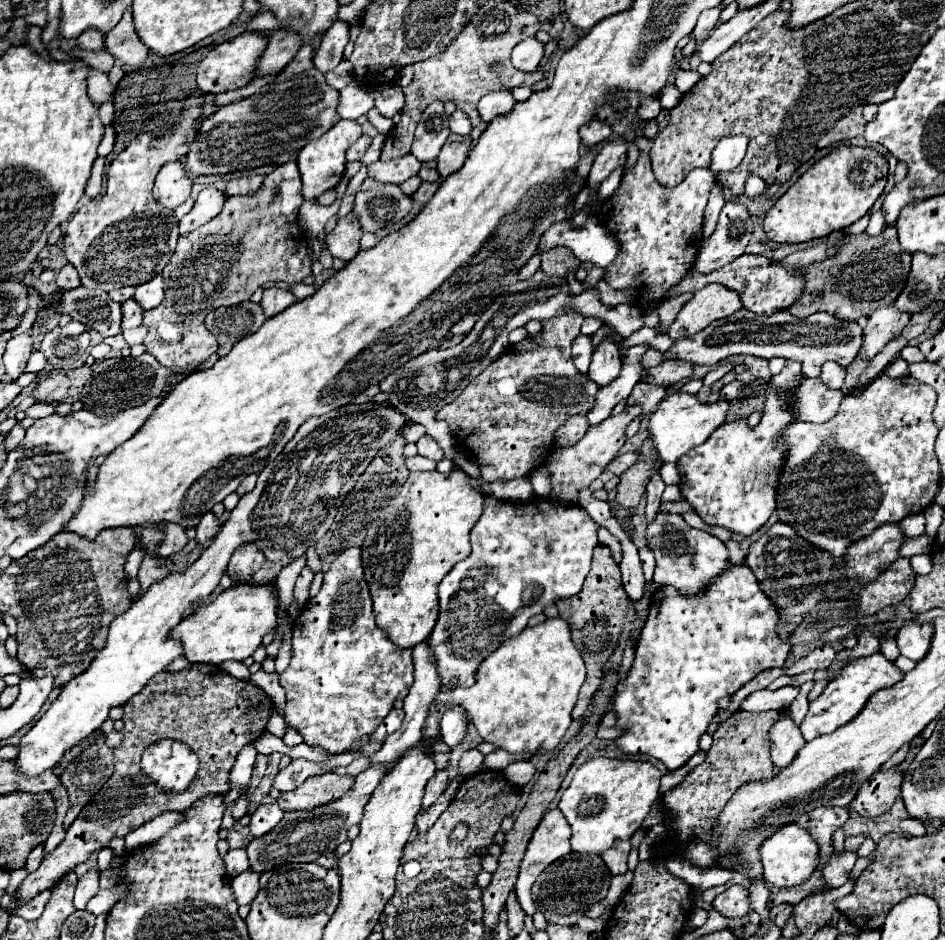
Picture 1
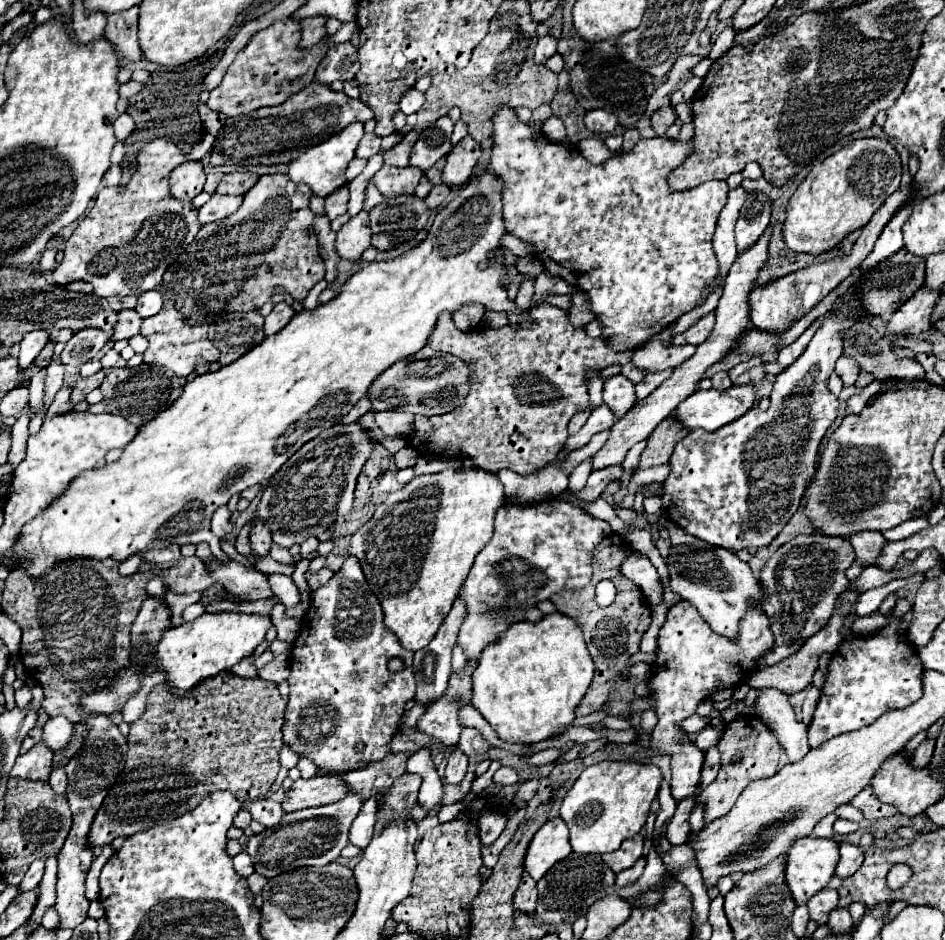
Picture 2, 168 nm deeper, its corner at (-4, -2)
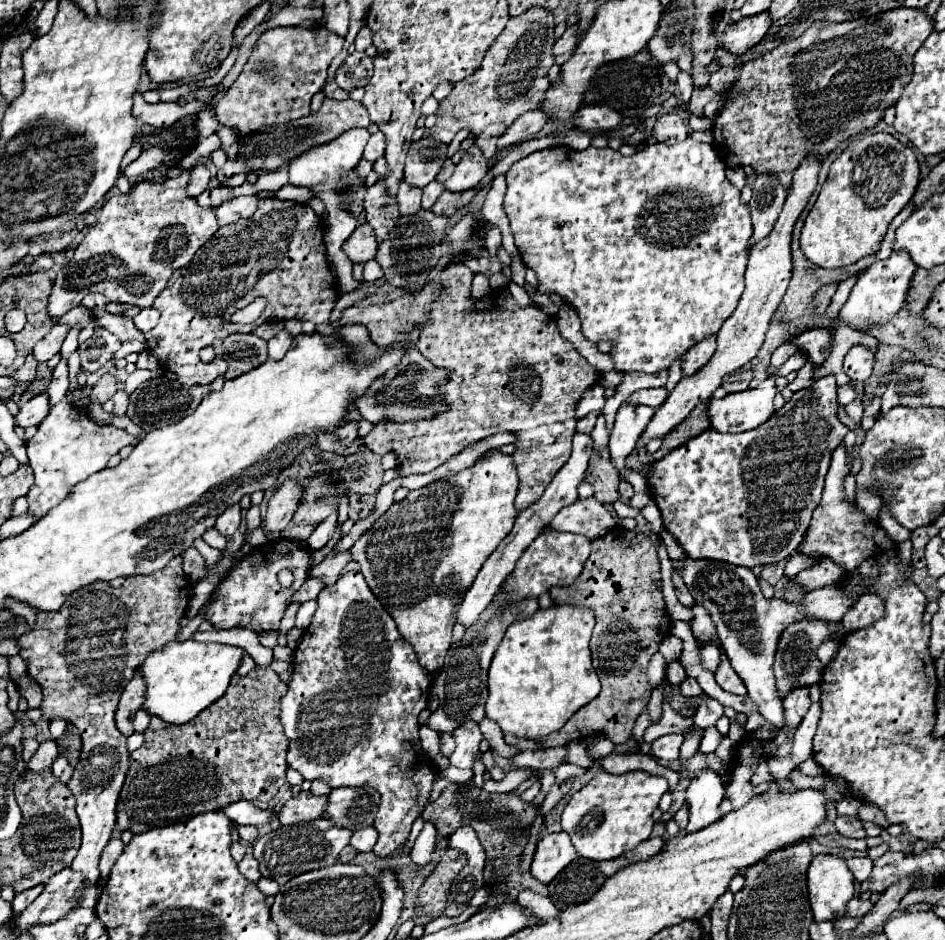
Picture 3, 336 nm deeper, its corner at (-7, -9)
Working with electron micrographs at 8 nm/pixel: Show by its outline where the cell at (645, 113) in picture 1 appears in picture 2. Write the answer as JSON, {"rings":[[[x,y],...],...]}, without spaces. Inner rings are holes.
{"rings":[[[660,108],[650,118],[650,126],[654,128],[654,132],[658,136],[664,136],[666,130],[668,130],[668,126],[672,126],[674,122],[676,122],[676,114],[672,112],[672,108]]]}

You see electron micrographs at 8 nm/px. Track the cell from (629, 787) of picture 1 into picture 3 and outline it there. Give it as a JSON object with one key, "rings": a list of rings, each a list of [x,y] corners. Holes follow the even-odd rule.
{"rings":[[[601,771],[585,787],[573,793],[567,807],[563,809],[561,827],[569,833],[581,857],[593,861],[621,857],[651,835],[655,825],[651,815],[665,791],[667,779],[649,775],[645,771],[629,771],[623,775]]]}

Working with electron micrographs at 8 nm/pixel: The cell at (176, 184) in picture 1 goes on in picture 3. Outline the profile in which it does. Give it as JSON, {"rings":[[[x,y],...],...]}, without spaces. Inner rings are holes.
{"rings":[[[195,165],[191,169],[191,177],[187,183],[187,195],[189,197],[199,197],[207,187],[209,187],[209,169],[205,165]]]}

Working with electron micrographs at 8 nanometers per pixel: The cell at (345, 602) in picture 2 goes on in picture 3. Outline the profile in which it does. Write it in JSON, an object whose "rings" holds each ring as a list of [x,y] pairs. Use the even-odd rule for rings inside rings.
{"rings":[[[347,571],[345,575],[339,577],[337,583],[325,587],[319,597],[317,597],[317,611],[313,615],[311,625],[305,629],[297,649],[295,649],[295,659],[293,659],[293,675],[289,679],[289,691],[285,693],[283,701],[281,701],[281,723],[285,727],[285,735],[289,737],[289,751],[287,751],[287,763],[289,767],[293,767],[295,771],[299,771],[305,779],[323,779],[325,783],[329,783],[331,787],[349,787],[349,785],[371,785],[381,793],[381,805],[375,817],[373,827],[379,833],[379,839],[373,847],[377,857],[387,857],[391,855],[397,847],[401,847],[411,831],[411,825],[415,821],[417,815],[423,813],[425,805],[429,803],[429,791],[433,781],[437,779],[437,769],[433,767],[421,767],[427,757],[423,755],[423,749],[419,745],[419,723],[417,717],[419,713],[427,707],[427,695],[429,695],[429,685],[431,685],[431,673],[419,665],[415,651],[411,649],[411,645],[407,641],[403,641],[403,637],[397,631],[395,621],[391,619],[391,615],[383,609],[383,605],[375,599],[375,595],[371,593],[369,585],[365,583],[363,575],[359,571]]]}

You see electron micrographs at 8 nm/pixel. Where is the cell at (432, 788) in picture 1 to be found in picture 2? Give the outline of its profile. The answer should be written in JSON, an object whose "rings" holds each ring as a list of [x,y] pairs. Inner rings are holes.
{"rings":[[[454,746],[454,750],[448,756],[448,766],[446,766],[446,782],[448,784],[460,784],[464,774],[468,770],[468,756]]]}

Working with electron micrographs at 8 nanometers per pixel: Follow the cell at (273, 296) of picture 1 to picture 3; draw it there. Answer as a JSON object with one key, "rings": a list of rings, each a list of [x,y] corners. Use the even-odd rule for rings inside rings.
{"rings":[[[285,329],[279,335],[275,335],[273,339],[269,339],[269,357],[271,359],[281,359],[287,353],[291,341],[293,341],[293,337]]]}

